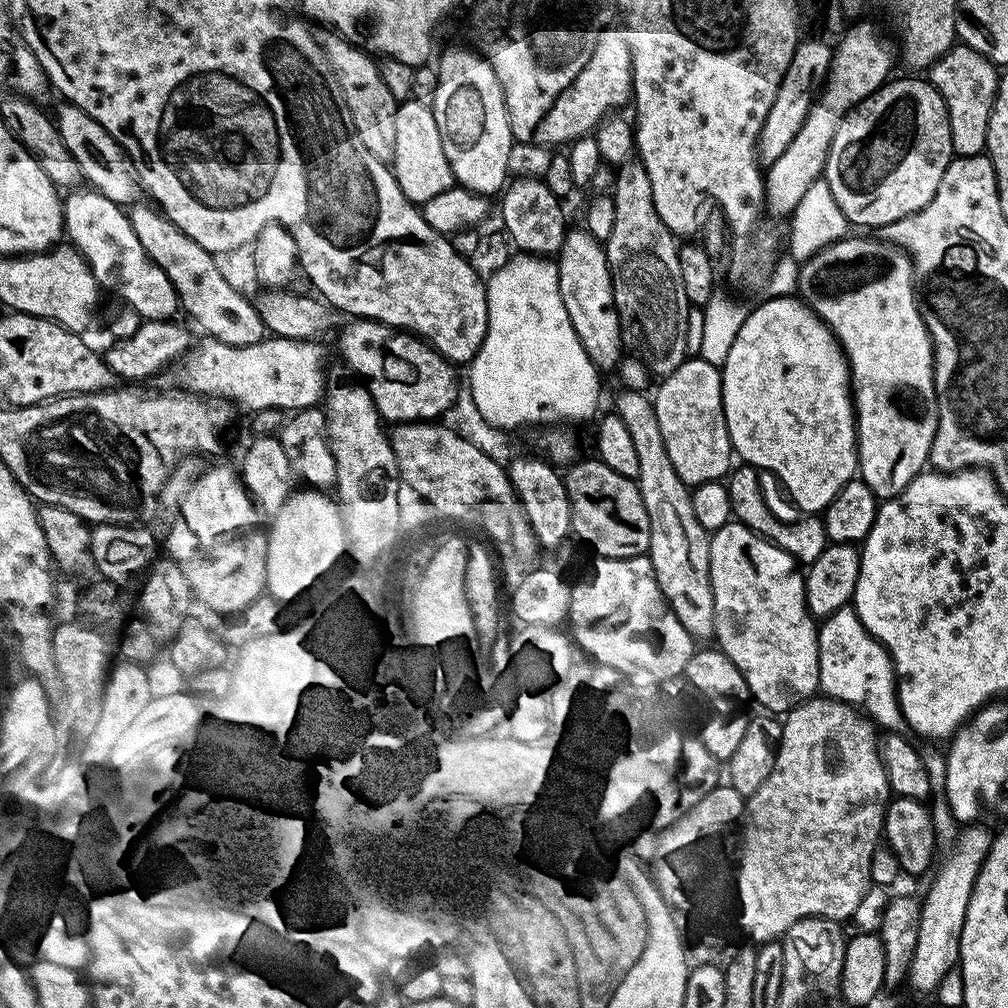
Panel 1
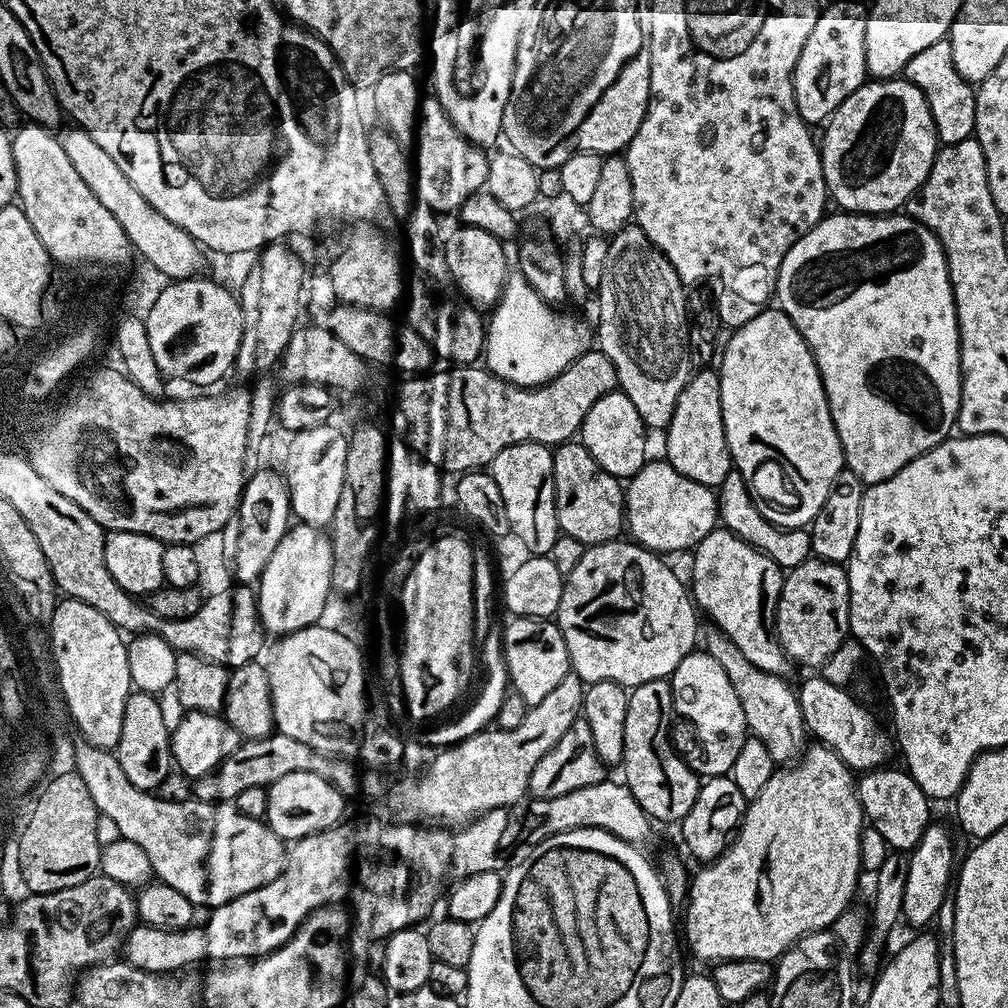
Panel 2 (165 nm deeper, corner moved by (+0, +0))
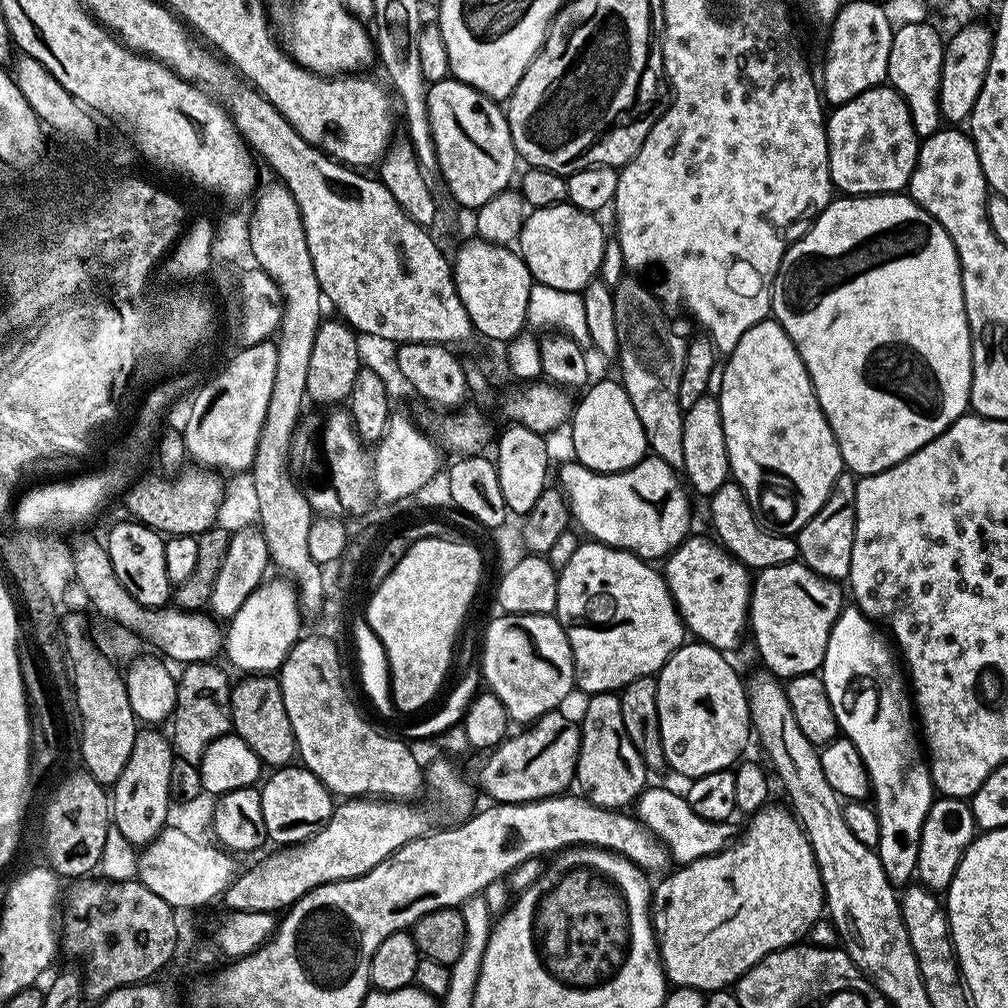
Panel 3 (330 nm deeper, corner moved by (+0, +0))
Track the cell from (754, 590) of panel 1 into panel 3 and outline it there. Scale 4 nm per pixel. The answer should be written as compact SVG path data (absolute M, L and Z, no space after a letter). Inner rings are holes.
M696 534L689 535L688 539L683 544L679 544L673 552L669 552L666 559L663 561L664 568L662 567L662 575L664 581L668 583L668 588L672 591L672 595L675 599L677 608L680 609L680 615L684 622L685 629L696 631L695 639L701 644L708 644L711 648L718 648L721 650L729 650L740 640L740 635L745 635L746 625L750 620L750 572L745 568L743 564L739 564L738 561L731 556L728 552L725 552L720 547L719 543L715 539L709 538L707 540L704 536L696 536Z

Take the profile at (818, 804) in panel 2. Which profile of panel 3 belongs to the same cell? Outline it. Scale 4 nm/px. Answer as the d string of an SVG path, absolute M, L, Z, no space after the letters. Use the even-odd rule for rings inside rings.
M765 806L751 817L748 829L744 832L744 837L737 839L728 845L718 854L710 854L706 858L698 858L694 862L677 867L669 871L663 877L660 885L653 887L650 892L650 915L652 917L652 933L656 935L656 948L660 951L660 964L664 967L664 975L669 985L677 988L697 988L699 992L705 994L719 992L735 985L739 976L746 976L757 962L764 960L766 954L770 954L779 948L789 948L791 944L803 941L817 922L822 919L826 912L824 902L824 887L820 877L820 867L816 865L816 859L812 853L812 848L808 844L808 835L801 828L799 820L787 807L772 808Z

